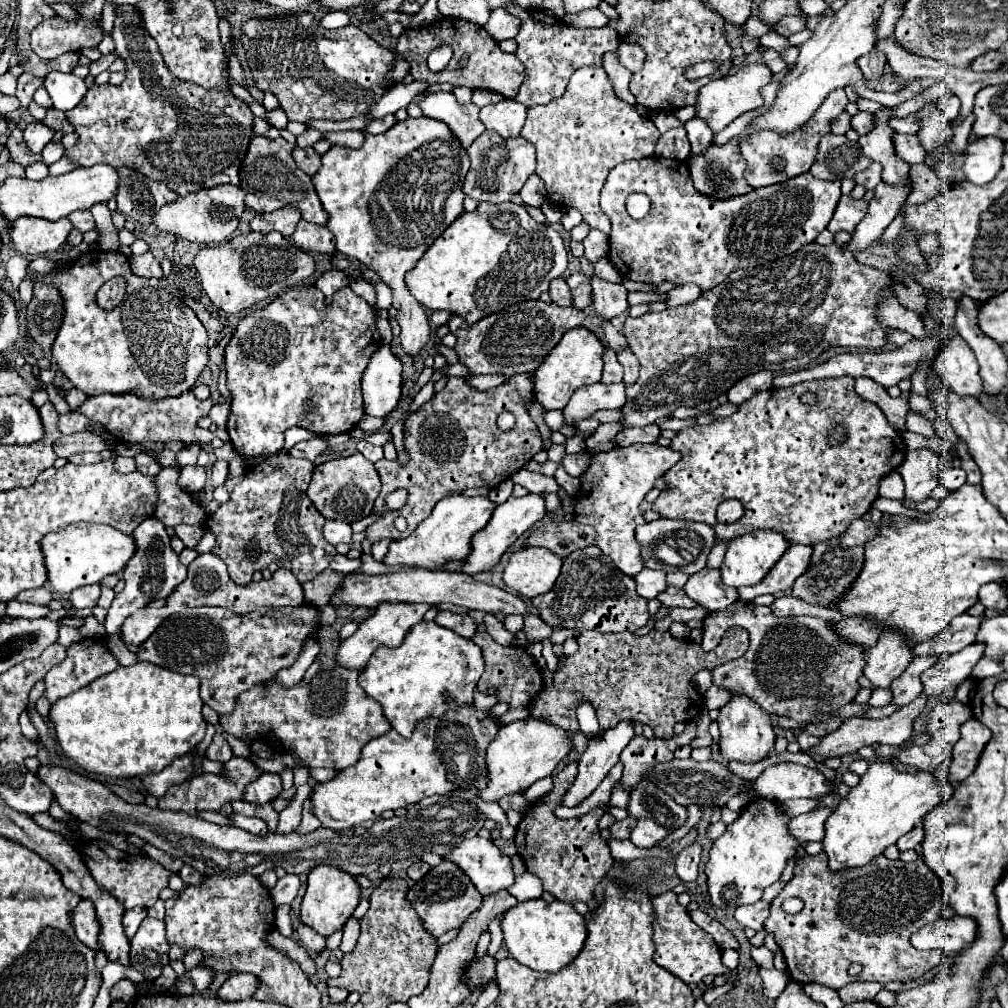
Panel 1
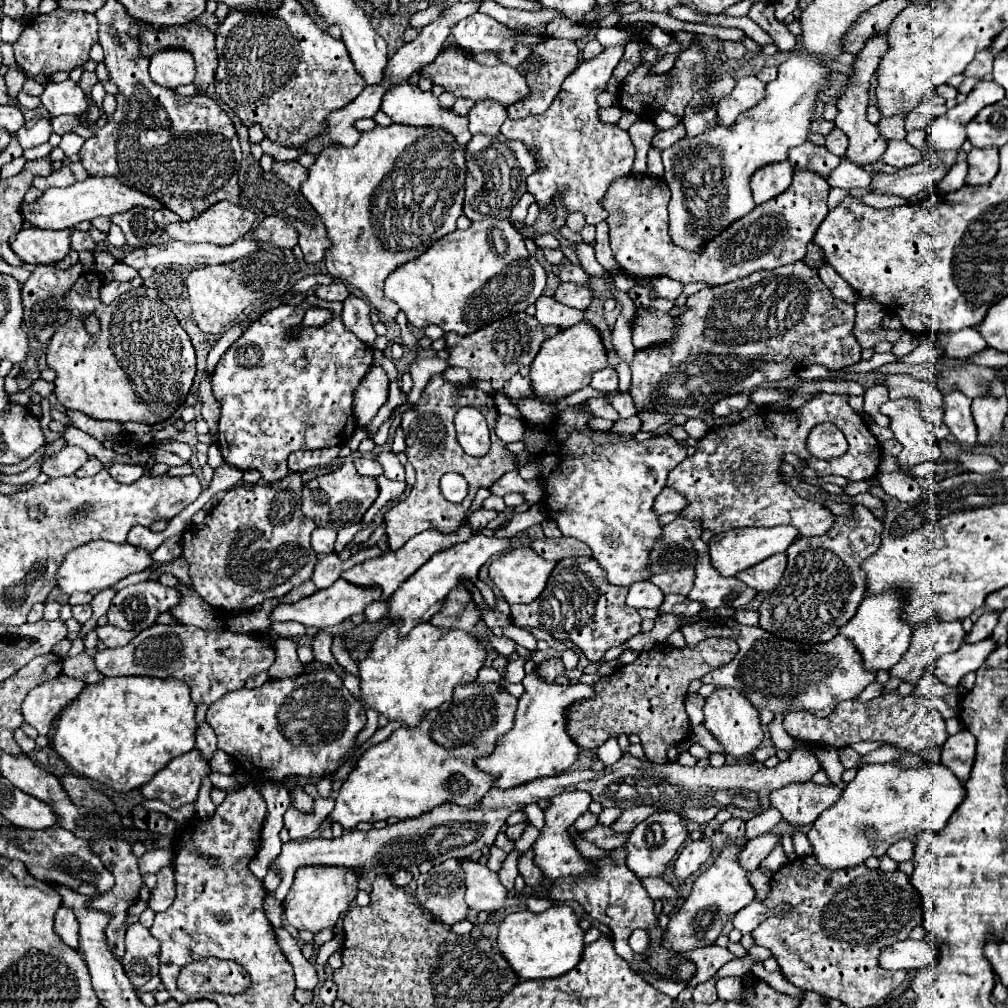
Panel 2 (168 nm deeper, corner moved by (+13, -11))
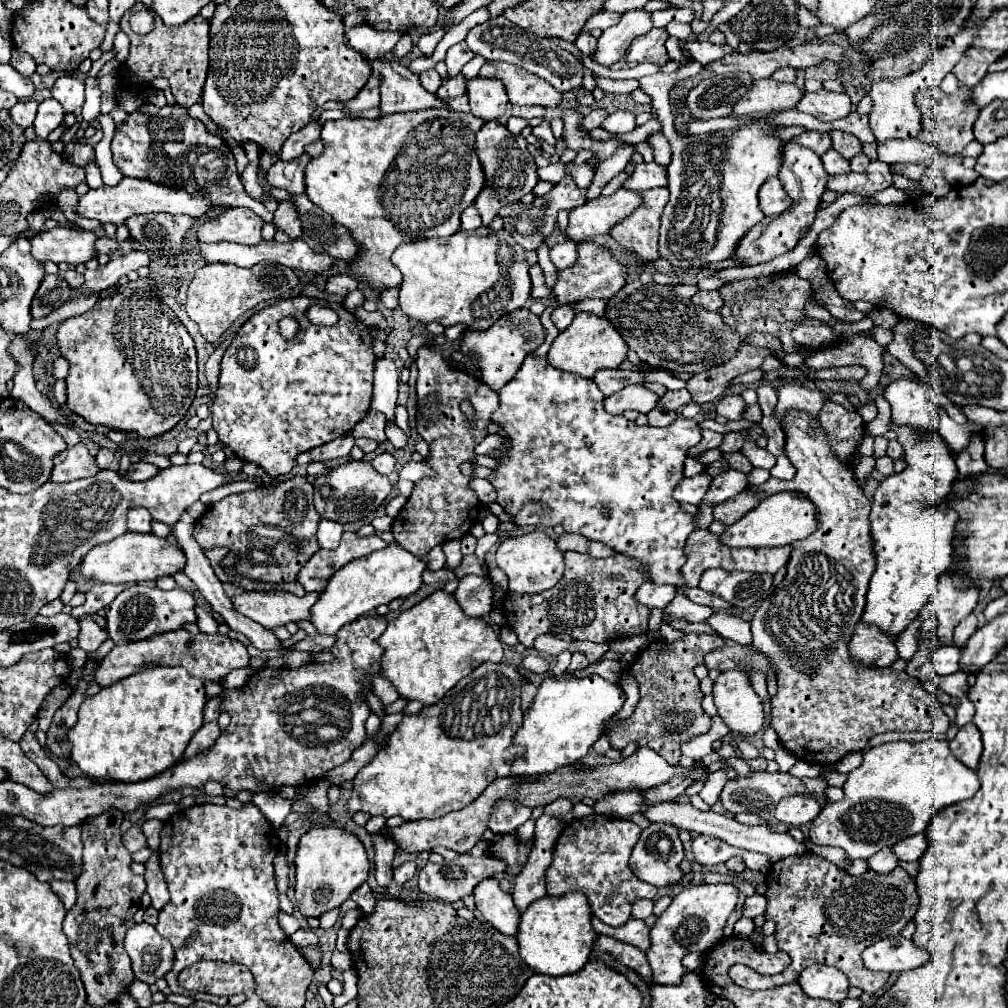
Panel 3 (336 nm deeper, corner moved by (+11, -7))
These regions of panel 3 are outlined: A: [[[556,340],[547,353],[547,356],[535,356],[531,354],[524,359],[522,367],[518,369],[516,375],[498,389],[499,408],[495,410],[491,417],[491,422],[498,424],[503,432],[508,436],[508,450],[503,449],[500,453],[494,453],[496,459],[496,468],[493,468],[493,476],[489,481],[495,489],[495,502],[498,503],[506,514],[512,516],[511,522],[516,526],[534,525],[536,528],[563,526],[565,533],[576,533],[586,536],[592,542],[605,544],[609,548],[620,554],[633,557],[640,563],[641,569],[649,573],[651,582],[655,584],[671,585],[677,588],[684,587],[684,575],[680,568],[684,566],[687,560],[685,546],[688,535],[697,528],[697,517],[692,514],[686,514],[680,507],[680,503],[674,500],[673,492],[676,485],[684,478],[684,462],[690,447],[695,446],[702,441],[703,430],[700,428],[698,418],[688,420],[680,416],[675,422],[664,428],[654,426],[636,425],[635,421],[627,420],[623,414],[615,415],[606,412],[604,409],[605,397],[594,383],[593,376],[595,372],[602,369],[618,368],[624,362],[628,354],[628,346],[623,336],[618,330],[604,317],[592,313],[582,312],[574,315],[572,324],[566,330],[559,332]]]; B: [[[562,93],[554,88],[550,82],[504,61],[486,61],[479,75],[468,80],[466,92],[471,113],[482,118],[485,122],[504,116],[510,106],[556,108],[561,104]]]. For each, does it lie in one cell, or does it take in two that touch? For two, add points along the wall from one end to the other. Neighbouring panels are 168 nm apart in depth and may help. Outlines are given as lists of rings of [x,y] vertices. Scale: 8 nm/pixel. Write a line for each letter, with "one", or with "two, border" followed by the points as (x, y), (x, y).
A: two, border (547, 356), (548, 361), (555, 367), (592, 379)
B: two, border (478, 75), (497, 77), (503, 84), (510, 105)

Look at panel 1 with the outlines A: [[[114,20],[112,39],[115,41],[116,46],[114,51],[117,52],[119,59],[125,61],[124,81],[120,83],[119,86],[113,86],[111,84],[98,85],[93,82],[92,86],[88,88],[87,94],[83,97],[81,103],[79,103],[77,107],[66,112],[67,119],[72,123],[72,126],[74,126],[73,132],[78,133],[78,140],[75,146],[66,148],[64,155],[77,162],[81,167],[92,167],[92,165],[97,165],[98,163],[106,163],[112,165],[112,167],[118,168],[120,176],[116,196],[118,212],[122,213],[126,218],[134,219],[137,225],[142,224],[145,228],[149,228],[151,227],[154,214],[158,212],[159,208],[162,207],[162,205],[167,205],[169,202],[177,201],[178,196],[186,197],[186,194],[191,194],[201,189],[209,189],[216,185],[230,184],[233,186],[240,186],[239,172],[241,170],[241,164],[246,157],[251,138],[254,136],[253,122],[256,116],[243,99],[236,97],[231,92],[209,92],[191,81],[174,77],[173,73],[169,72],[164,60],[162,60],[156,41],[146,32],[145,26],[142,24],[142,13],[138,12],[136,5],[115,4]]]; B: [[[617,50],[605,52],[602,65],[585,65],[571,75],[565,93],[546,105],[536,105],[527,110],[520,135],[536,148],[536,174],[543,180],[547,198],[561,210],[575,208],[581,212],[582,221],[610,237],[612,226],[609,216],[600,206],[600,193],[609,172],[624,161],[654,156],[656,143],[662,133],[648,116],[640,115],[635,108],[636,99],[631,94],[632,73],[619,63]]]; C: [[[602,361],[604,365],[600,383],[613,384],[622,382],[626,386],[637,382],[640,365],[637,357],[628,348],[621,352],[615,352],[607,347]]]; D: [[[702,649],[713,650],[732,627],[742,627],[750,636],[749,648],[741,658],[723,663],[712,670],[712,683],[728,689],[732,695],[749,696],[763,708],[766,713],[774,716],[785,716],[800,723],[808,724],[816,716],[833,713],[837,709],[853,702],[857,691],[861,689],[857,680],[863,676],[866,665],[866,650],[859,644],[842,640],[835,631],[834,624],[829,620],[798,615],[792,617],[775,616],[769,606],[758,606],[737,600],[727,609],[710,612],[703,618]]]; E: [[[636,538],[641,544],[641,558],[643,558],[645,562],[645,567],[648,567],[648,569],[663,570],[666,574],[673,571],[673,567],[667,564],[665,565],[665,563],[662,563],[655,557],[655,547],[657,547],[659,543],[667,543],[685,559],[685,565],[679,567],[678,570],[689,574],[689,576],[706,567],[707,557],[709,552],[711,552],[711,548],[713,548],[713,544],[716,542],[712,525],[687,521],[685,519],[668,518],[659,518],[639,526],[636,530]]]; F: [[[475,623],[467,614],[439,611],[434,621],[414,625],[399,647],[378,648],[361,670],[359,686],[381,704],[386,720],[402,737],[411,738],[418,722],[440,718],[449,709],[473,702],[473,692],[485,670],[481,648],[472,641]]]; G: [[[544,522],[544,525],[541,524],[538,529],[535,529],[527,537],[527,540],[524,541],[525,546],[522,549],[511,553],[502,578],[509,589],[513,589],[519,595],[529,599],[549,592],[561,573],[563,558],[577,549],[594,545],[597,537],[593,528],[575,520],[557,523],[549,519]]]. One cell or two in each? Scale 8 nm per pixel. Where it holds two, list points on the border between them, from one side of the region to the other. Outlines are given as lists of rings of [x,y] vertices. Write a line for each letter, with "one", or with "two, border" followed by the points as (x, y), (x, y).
A: two, border (118, 168), (124, 166), (138, 170), (153, 180), (161, 181), (177, 196)
B: two, border (602, 65), (614, 92), (628, 104), (634, 106)
C: two, border (618, 352), (617, 359), (623, 370), (622, 381)
D: one
E: one
F: two, border (434, 620), (462, 636), (471, 638)
G: two, border (525, 546), (545, 546), (562, 558)

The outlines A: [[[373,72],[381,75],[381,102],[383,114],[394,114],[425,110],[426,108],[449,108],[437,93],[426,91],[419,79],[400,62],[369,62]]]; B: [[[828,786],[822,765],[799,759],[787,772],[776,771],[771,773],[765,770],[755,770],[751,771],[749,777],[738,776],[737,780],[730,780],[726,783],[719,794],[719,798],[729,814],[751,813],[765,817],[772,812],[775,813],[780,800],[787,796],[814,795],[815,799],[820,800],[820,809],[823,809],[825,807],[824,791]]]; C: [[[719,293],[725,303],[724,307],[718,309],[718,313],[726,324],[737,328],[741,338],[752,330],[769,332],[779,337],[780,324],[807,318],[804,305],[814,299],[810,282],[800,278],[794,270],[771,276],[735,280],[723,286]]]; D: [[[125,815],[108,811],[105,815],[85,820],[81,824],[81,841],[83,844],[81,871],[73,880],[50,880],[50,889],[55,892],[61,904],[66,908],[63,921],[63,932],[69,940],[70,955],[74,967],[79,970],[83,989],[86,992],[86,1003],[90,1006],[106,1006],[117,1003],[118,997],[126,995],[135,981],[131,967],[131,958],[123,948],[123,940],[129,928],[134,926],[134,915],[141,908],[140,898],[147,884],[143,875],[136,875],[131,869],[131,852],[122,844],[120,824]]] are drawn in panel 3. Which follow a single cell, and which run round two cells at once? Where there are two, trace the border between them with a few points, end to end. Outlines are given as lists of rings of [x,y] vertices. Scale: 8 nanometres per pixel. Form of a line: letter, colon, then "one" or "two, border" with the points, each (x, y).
A: one
B: two, border (786, 772), (797, 777), (815, 777), (822, 774)
C: one
D: two, border (75, 881), (76, 896), (73, 904), (67, 911)

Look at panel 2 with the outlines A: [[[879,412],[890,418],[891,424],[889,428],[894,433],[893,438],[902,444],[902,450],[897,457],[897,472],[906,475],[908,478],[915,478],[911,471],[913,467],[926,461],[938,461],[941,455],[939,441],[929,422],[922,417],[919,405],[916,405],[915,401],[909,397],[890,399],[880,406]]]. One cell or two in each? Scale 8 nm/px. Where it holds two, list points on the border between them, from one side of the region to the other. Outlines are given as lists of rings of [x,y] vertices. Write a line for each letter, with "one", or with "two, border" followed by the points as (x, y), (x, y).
A: one

